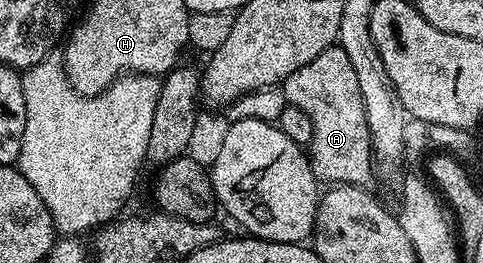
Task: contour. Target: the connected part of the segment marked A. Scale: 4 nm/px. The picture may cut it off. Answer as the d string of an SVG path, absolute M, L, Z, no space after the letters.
M338 45L318 53L314 61L302 65L282 84L285 100L302 109L312 122L310 162L317 180L328 185L364 185L374 171L372 139L364 116L358 77L350 66L350 57Z

